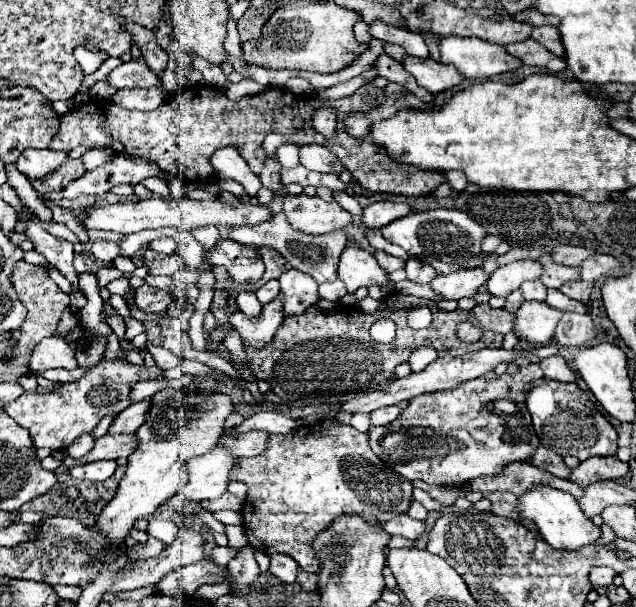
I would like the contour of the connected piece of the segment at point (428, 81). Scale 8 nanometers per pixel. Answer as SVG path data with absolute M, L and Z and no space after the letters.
M406 55L404 61L402 61L404 69L408 73L412 73L418 81L420 87L432 91L432 93L440 93L440 91L446 91L458 83L464 81L464 77L454 69L454 67L448 67L448 65L442 65L434 59L420 59L420 57L412 57L412 55Z

